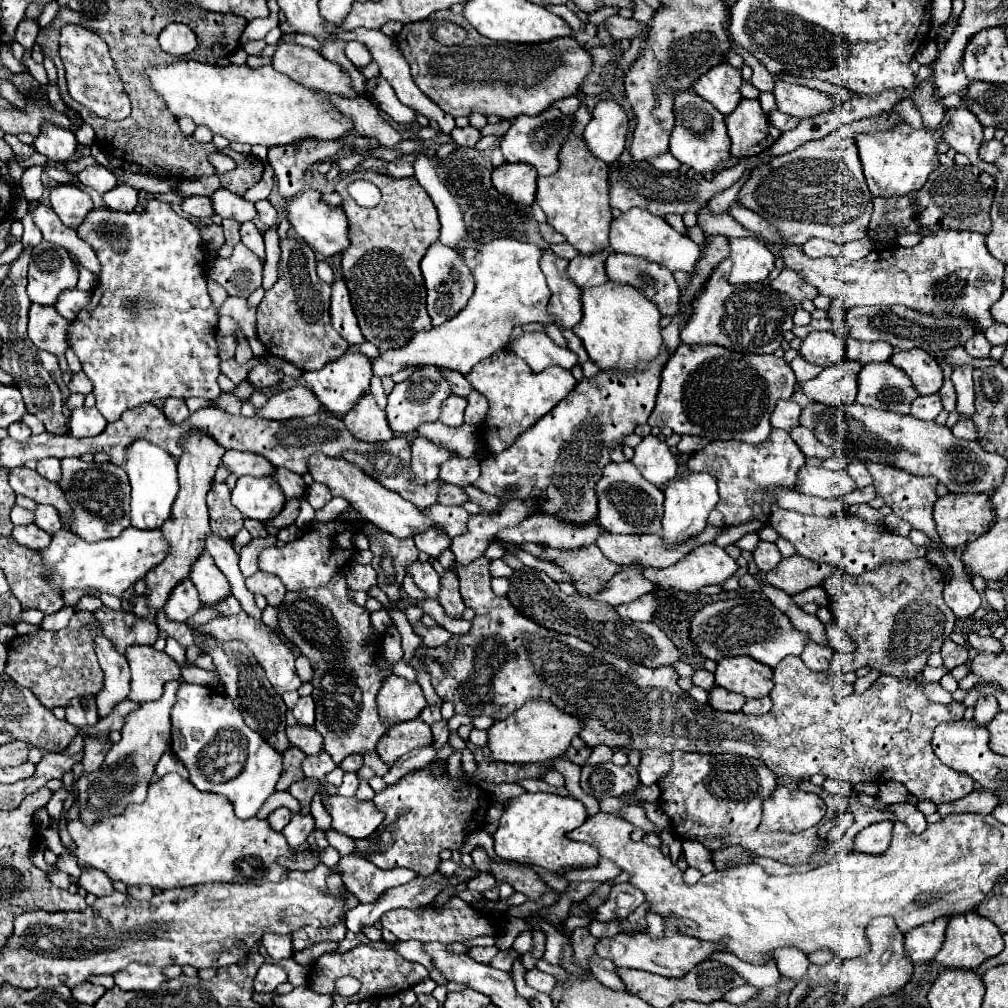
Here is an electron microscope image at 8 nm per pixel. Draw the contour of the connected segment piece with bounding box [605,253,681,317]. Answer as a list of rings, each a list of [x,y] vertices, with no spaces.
[[[611,253],[605,267],[609,281],[641,289],[659,307],[663,317],[675,317],[679,313],[681,291],[667,267],[623,253]]]

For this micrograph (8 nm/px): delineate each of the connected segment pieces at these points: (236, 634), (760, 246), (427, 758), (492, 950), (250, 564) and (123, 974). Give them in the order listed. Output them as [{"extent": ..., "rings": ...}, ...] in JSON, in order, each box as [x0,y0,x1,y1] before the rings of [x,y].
[{"extent":[195,611,301,695],"rings":[[[241,611],[239,615],[229,615],[229,617],[221,617],[221,619],[213,619],[207,625],[203,625],[201,629],[197,629],[195,633],[205,633],[211,635],[219,641],[229,641],[229,639],[239,639],[243,641],[247,647],[251,647],[251,651],[257,655],[257,661],[263,665],[267,679],[271,681],[271,685],[277,689],[279,695],[283,695],[285,691],[295,691],[301,685],[301,679],[295,673],[295,657],[293,653],[283,645],[283,641],[263,623],[259,623],[257,619],[253,619],[251,615],[247,615],[245,611]]]},{"extent":[729,237,775,285],"rings":[[[757,237],[729,239],[729,243],[733,261],[733,271],[729,275],[729,281],[733,285],[765,281],[767,275],[775,269],[775,255]]]},{"extent":[383,743,437,785],"rings":[[[431,743],[429,747],[413,749],[409,755],[401,757],[395,765],[391,765],[389,773],[383,776],[383,780],[387,783],[387,785],[395,784],[403,778],[403,775],[407,775],[409,771],[413,771],[413,769],[421,769],[421,767],[425,767],[425,765],[433,763],[435,755],[437,755],[437,751],[435,751],[433,743]]]},{"extent":[468,945,499,964],"rings":[[[495,945],[486,947],[472,947],[469,948],[468,954],[477,962],[489,964],[498,951],[499,949],[497,949]]]},{"extent":[239,535,277,577],"rings":[[[267,535],[267,537],[257,537],[257,539],[253,539],[247,547],[243,547],[241,549],[241,561],[239,561],[239,567],[241,567],[241,573],[245,575],[245,577],[249,577],[259,571],[259,567],[257,567],[257,557],[259,557],[259,553],[265,549],[265,547],[269,547],[269,545],[275,545],[277,543],[277,537],[271,537],[271,535]]]},{"extent":[113,963,163,991],"rings":[[[131,963],[125,969],[113,973],[115,985],[123,991],[155,991],[163,981],[163,973],[159,967]]]}]

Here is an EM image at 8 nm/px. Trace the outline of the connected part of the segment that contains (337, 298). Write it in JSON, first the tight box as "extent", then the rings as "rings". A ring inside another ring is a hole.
{"extent":[331,279,363,345],"rings":[[[343,279],[335,281],[331,285],[331,325],[335,327],[335,331],[349,343],[349,345],[359,345],[363,343],[363,335],[357,323],[357,317],[353,313],[351,307],[351,299],[349,299],[349,291]]]}

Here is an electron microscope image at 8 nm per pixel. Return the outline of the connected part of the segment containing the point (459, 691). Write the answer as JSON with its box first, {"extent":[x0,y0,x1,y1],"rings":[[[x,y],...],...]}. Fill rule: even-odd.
{"extent":[409,557,973,805],"rings":[[[479,557],[475,561],[471,561],[469,565],[461,565],[457,563],[455,565],[455,571],[459,575],[459,581],[461,581],[461,599],[465,603],[465,607],[471,607],[475,609],[475,617],[471,621],[471,629],[469,633],[465,635],[453,635],[449,639],[449,643],[445,645],[439,645],[439,647],[425,647],[425,645],[419,645],[413,659],[409,661],[409,665],[413,669],[427,669],[429,675],[431,675],[431,683],[435,687],[435,691],[439,693],[439,697],[443,701],[451,701],[455,705],[455,713],[465,713],[465,715],[489,715],[493,719],[505,719],[509,717],[515,709],[519,709],[527,699],[533,699],[533,697],[545,697],[545,701],[551,701],[555,703],[557,707],[563,707],[563,711],[567,713],[573,713],[577,719],[581,719],[583,723],[583,731],[581,731],[581,739],[589,745],[589,747],[597,747],[597,745],[607,745],[607,747],[633,747],[637,751],[643,751],[645,747],[657,747],[657,749],[663,749],[667,753],[679,749],[679,751],[697,751],[697,753],[733,753],[733,755],[743,755],[743,757],[753,757],[753,759],[759,759],[763,761],[777,777],[777,785],[791,785],[795,787],[801,779],[809,779],[811,775],[815,773],[821,773],[829,779],[839,779],[839,781],[847,781],[851,785],[855,783],[861,783],[861,781],[871,781],[871,783],[885,783],[885,781],[899,781],[907,787],[909,793],[913,793],[917,799],[921,801],[933,801],[935,805],[939,803],[951,803],[951,801],[957,801],[965,795],[969,795],[973,791],[973,779],[969,779],[969,775],[965,773],[959,773],[959,771],[953,771],[951,767],[947,767],[945,763],[941,763],[937,759],[937,755],[933,753],[933,747],[931,747],[931,735],[933,735],[933,729],[943,723],[943,721],[961,721],[963,719],[963,711],[965,711],[965,705],[963,703],[949,703],[949,705],[941,705],[941,703],[933,703],[929,701],[925,695],[923,695],[923,689],[917,681],[913,679],[899,679],[899,677],[891,677],[891,675],[881,675],[865,693],[859,693],[859,695],[851,695],[851,697],[845,697],[843,703],[837,701],[835,697],[835,691],[831,687],[831,673],[823,671],[809,671],[809,667],[805,667],[805,663],[799,659],[799,657],[785,657],[777,667],[773,668],[773,682],[774,687],[770,692],[769,696],[771,701],[773,701],[773,707],[769,713],[765,715],[745,715],[745,713],[719,713],[715,711],[709,703],[699,703],[695,701],[693,697],[689,697],[687,691],[683,691],[679,685],[677,685],[677,671],[673,667],[657,667],[657,669],[651,669],[651,667],[645,667],[645,665],[637,665],[637,663],[631,663],[631,661],[625,661],[625,659],[619,659],[615,655],[611,655],[609,651],[601,651],[593,645],[589,645],[587,641],[581,641],[577,637],[571,637],[571,635],[563,635],[563,633],[557,633],[557,631],[551,631],[551,629],[545,629],[541,625],[537,625],[535,621],[523,617],[519,611],[515,611],[513,603],[507,599],[507,597],[499,597],[491,591],[491,573],[489,573],[489,565],[491,561],[487,557]]]}

